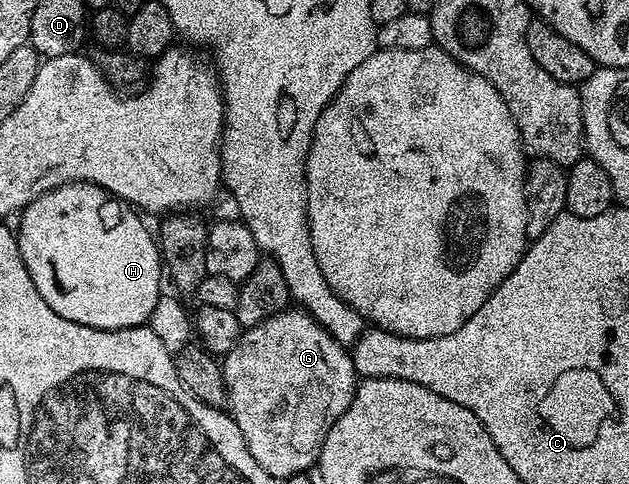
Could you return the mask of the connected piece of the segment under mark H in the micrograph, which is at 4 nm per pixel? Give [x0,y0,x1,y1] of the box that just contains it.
[16,181,162,329]

